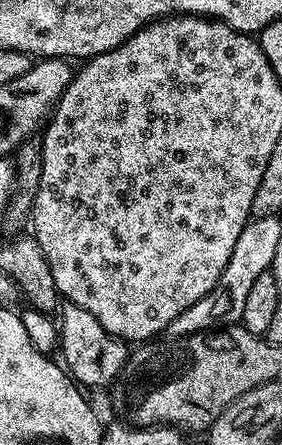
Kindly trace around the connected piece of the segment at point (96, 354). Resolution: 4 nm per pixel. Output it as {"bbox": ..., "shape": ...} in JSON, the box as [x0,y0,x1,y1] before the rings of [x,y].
{"bbox":[59,302,131,389],"shape":[[[66,302],[59,311],[60,351],[59,359],[65,370],[85,389],[116,384],[131,354],[126,340],[120,339],[118,335],[109,335],[107,329],[95,321],[95,316],[87,313],[87,309],[79,309],[79,305],[71,302]]]}

